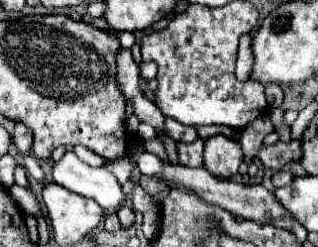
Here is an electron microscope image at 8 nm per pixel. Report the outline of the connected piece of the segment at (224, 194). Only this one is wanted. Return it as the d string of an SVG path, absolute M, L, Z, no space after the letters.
M143 153L139 169L143 175L161 175L165 177L171 187L185 187L187 191L195 191L199 197L203 197L211 205L219 205L227 209L233 215L243 215L245 219L259 221L259 223L271 223L273 225L273 209L283 209L279 207L279 201L275 201L275 195L267 191L263 185L241 185L235 181L223 181L213 177L207 169L191 169L185 165L171 165L171 163L161 163L161 159L153 153Z

